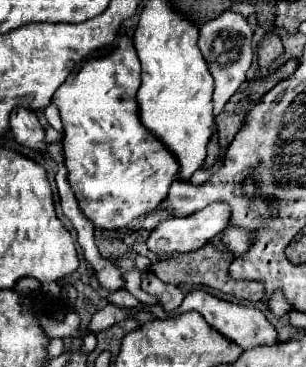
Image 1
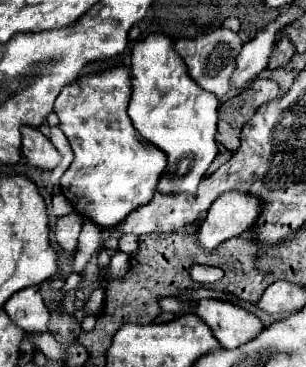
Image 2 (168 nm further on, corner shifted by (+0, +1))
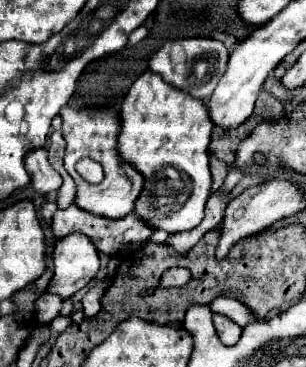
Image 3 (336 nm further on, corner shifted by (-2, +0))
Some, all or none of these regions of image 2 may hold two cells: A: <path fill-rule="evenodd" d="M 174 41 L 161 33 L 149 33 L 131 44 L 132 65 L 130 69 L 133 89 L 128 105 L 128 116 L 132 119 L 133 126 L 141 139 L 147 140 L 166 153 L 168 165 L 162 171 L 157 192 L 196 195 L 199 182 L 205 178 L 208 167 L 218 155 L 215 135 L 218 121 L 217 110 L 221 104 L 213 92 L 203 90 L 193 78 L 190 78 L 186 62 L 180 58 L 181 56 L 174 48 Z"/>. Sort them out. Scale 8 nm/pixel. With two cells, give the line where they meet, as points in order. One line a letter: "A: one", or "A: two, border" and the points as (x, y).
A: one

